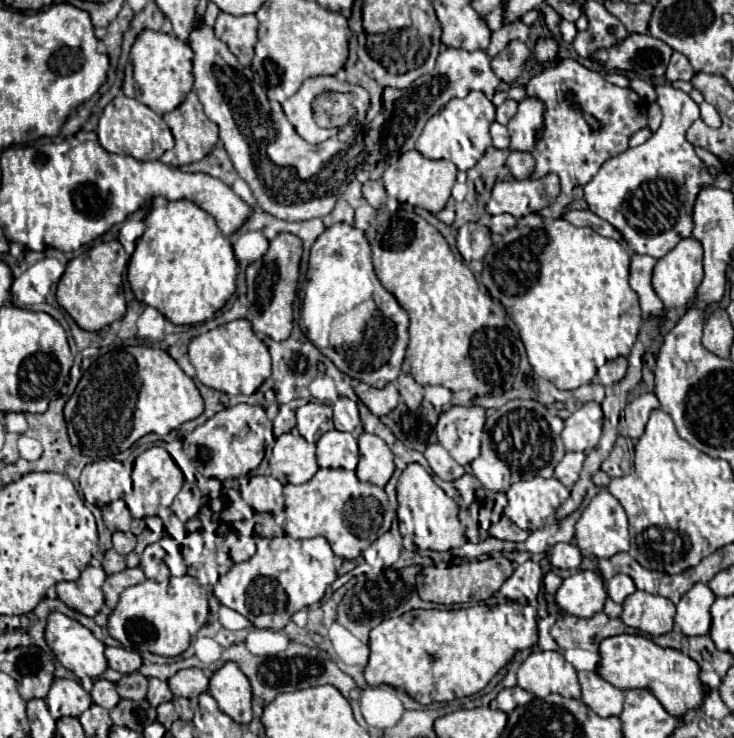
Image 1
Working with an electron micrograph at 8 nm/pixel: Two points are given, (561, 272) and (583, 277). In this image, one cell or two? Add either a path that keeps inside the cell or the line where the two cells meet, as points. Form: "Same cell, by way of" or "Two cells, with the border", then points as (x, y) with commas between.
Same cell, by way of (572, 264)

